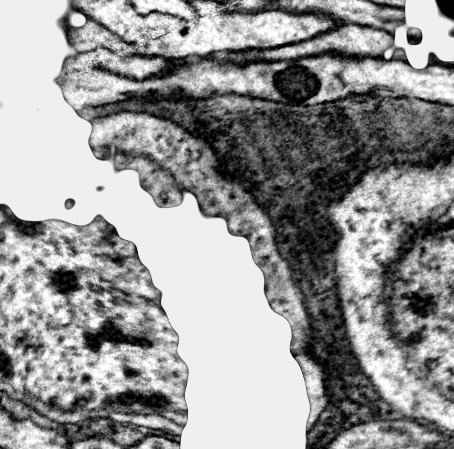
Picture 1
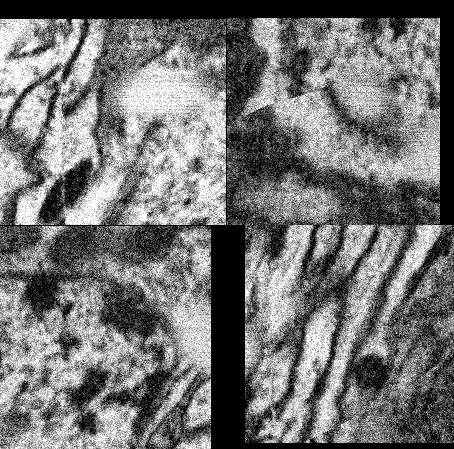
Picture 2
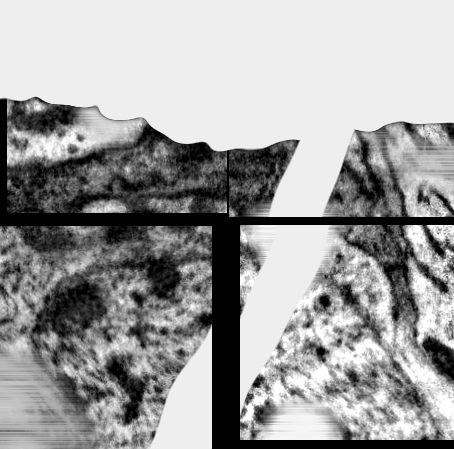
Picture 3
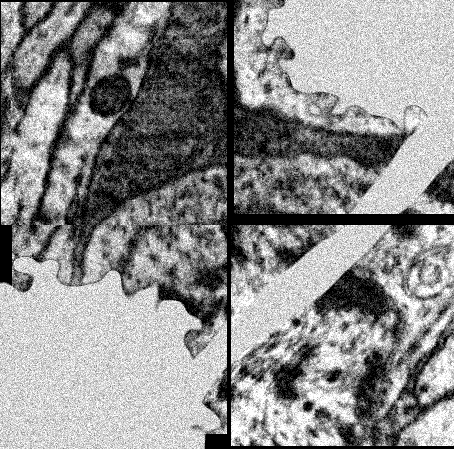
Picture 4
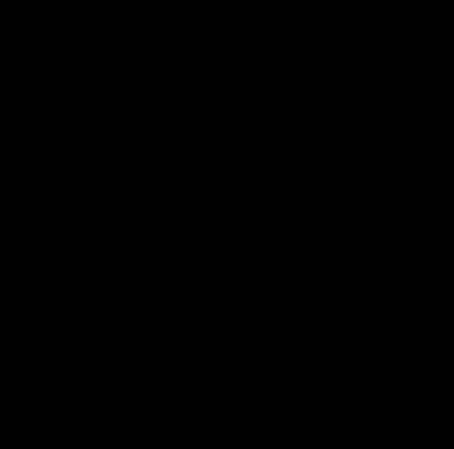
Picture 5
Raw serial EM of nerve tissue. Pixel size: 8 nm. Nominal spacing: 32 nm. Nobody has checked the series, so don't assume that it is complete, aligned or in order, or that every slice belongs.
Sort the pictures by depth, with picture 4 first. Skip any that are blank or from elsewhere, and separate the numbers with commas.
4, 1, 3, 2

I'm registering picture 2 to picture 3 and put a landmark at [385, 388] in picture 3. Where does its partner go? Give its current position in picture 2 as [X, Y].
[136, 204]

